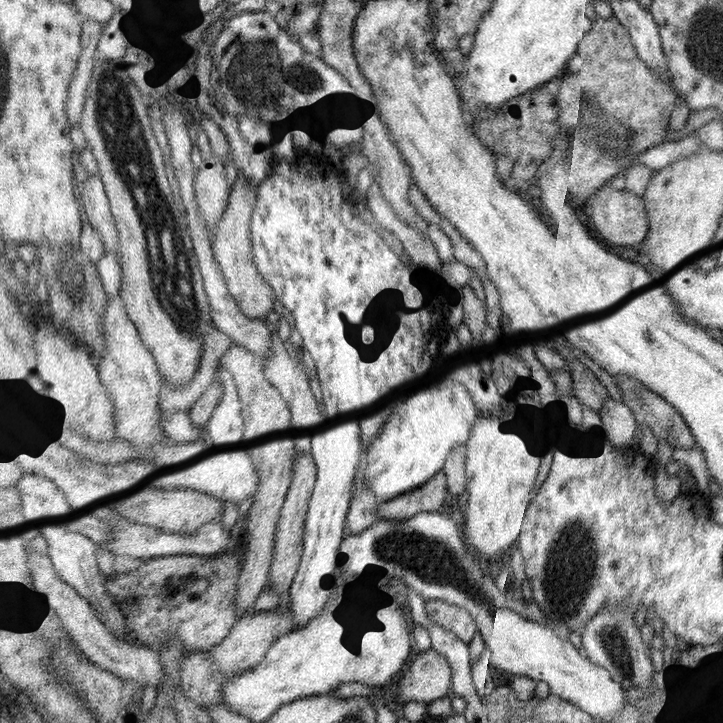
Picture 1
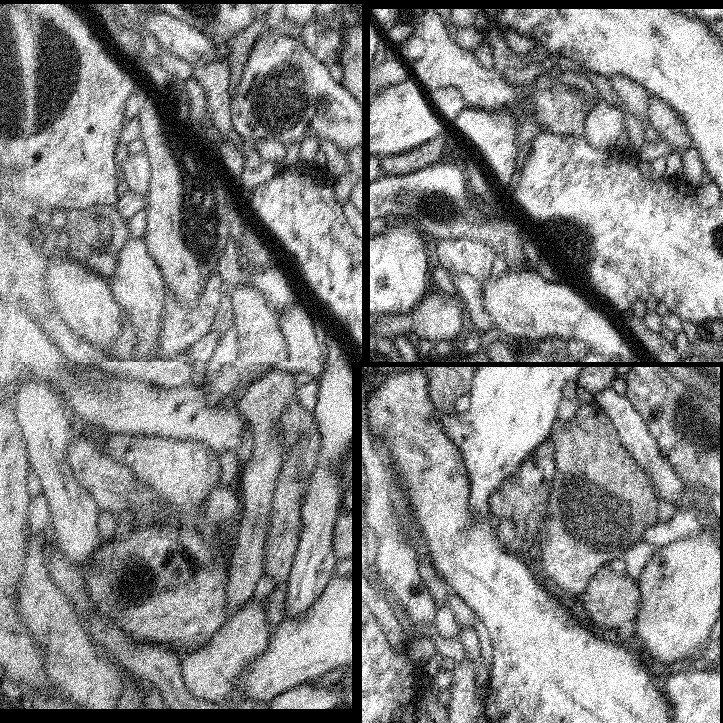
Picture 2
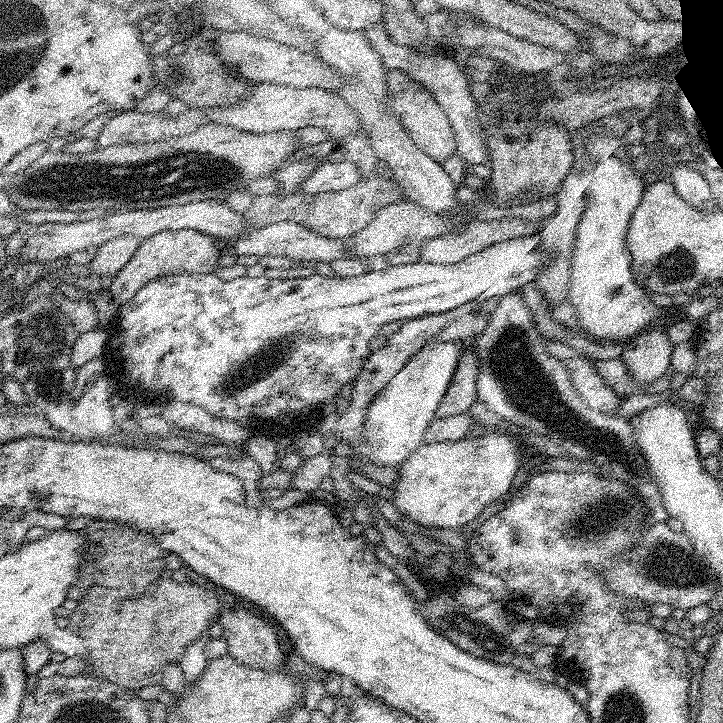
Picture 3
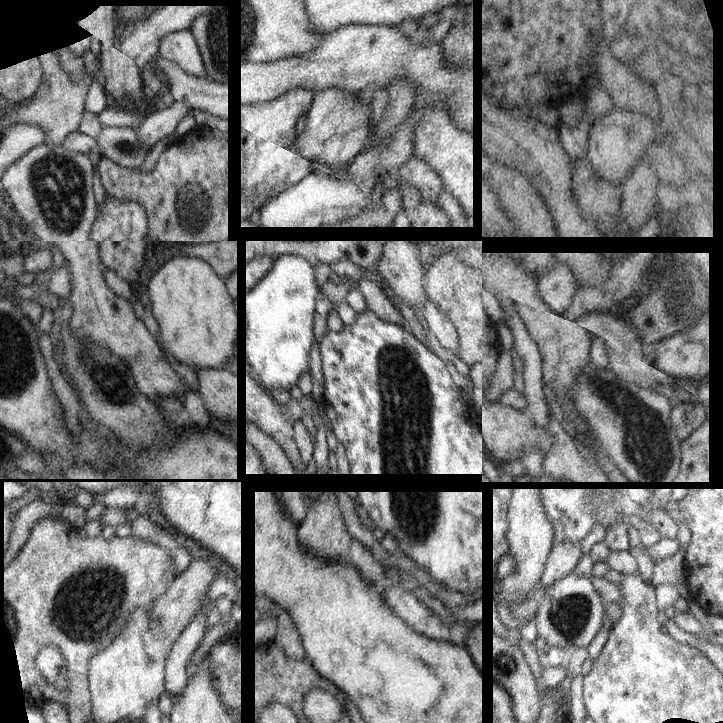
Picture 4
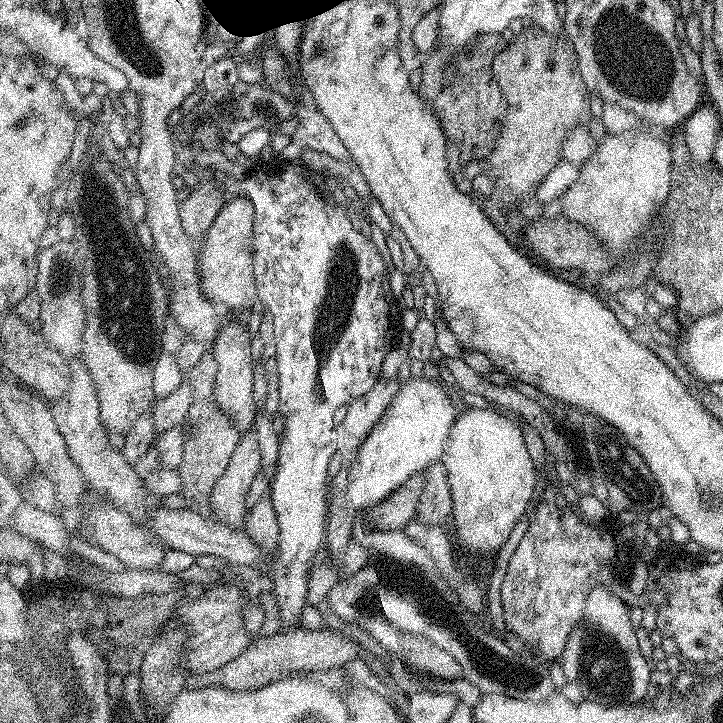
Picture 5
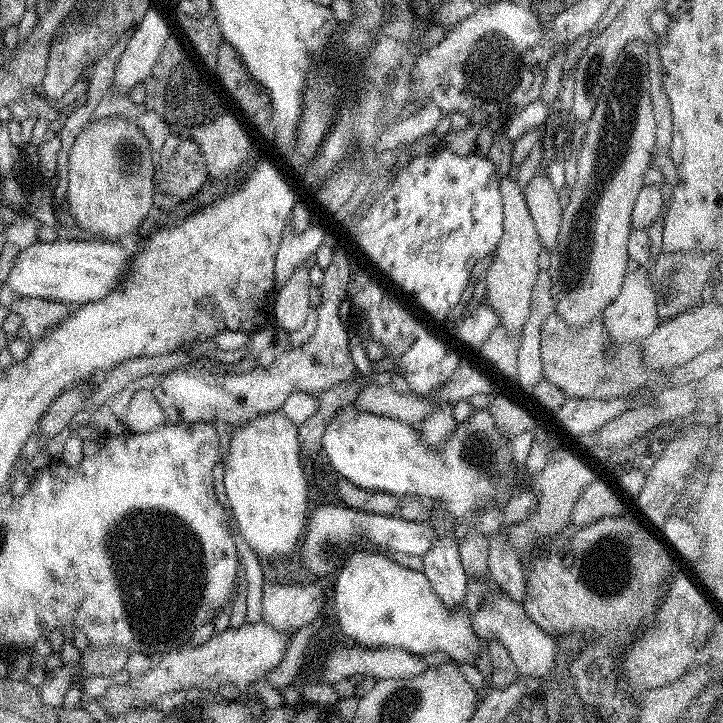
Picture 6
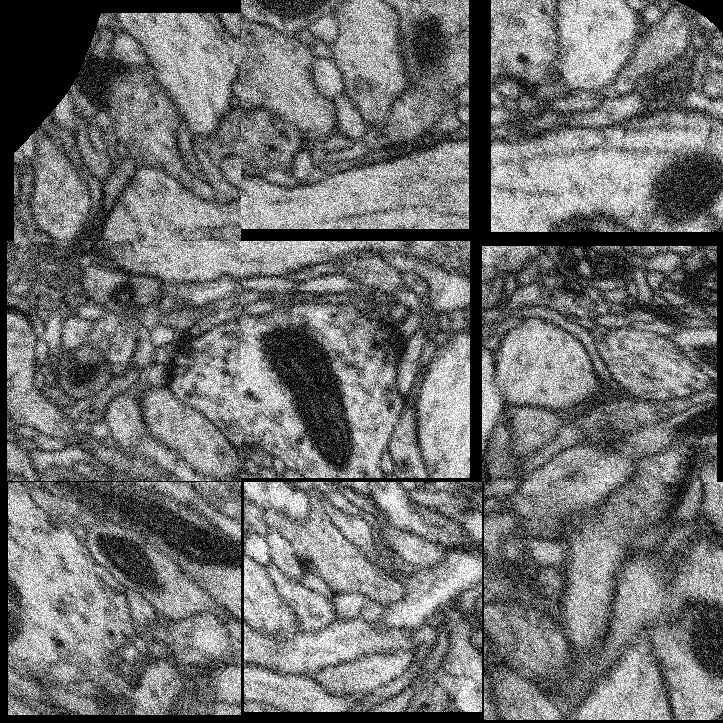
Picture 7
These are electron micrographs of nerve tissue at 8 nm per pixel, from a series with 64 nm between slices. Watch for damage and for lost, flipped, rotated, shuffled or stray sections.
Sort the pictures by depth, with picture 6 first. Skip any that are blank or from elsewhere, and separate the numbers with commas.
6, 2, 1, 3, 5, 7, 4

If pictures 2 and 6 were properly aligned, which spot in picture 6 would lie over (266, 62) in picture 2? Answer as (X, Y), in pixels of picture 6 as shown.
(515, 33)

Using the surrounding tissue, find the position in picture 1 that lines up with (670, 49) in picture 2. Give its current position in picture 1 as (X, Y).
(671, 357)

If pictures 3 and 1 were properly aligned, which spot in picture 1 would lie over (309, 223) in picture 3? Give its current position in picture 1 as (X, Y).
(271, 395)

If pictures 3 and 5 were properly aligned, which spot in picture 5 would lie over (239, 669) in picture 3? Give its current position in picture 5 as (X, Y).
(588, 219)

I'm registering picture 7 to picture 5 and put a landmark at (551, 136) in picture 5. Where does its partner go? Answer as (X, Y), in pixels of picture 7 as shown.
(312, 91)

